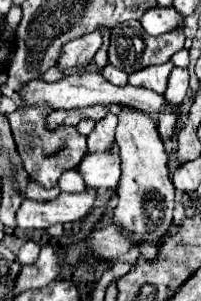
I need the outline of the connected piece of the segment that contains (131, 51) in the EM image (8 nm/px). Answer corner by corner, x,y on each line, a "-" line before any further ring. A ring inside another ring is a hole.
125,21
111,29
109,63
125,73
135,73
149,65
167,63
173,53
183,49
185,35
169,31
149,37
139,21

